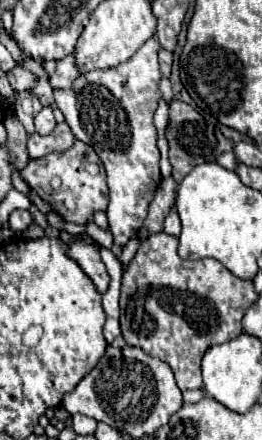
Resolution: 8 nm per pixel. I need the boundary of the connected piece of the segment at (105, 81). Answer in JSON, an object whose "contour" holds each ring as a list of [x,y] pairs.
{"contour":[[[149,39],[129,61],[109,69],[93,71],[93,91],[55,91],[57,107],[63,111],[73,135],[91,145],[107,171],[109,207],[107,219],[113,243],[125,247],[145,221],[155,189],[161,183],[157,129],[153,115],[161,101],[159,53],[161,45]]]}

